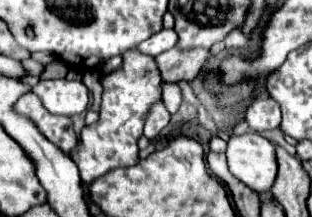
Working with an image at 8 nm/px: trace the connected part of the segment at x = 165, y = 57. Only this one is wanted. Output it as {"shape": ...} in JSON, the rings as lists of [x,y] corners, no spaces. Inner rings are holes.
{"shape":[[[176,46],[156,58],[156,66],[160,70],[160,78],[164,84],[176,84],[180,80],[192,80],[190,76],[198,76],[208,52],[204,48],[194,50],[178,50]]]}

